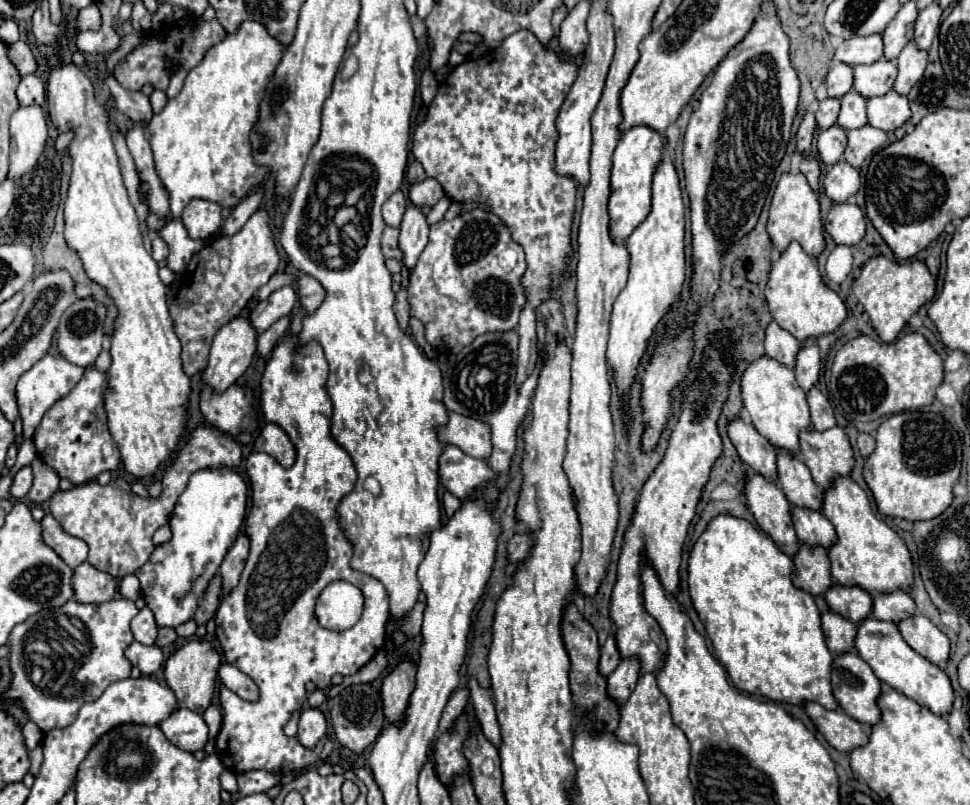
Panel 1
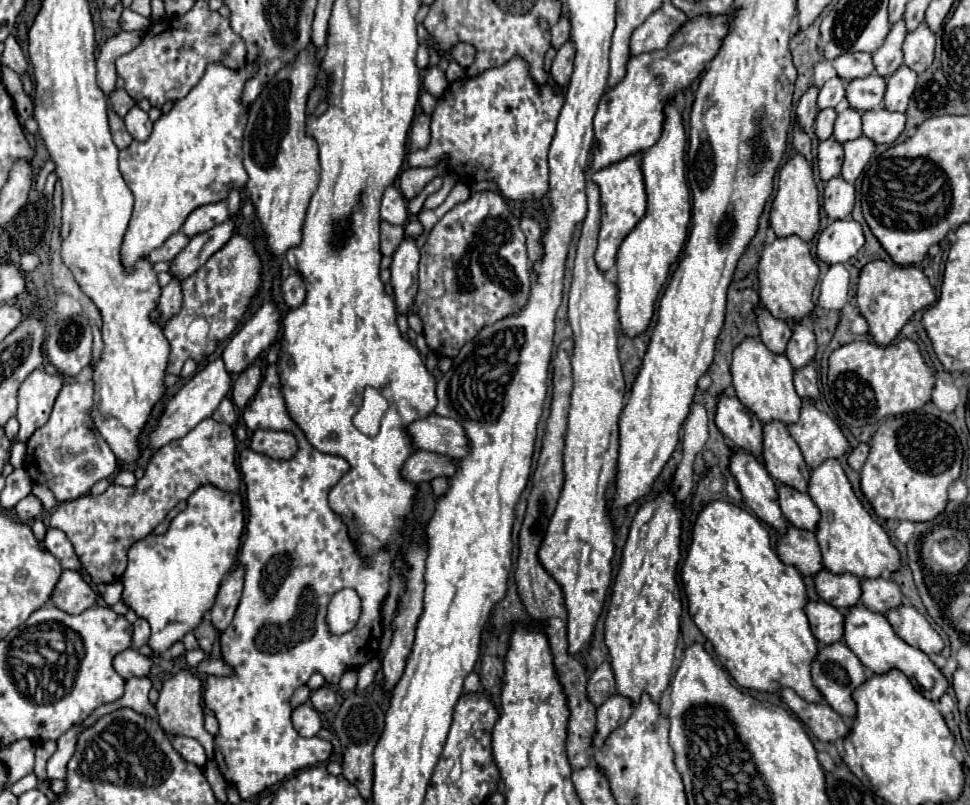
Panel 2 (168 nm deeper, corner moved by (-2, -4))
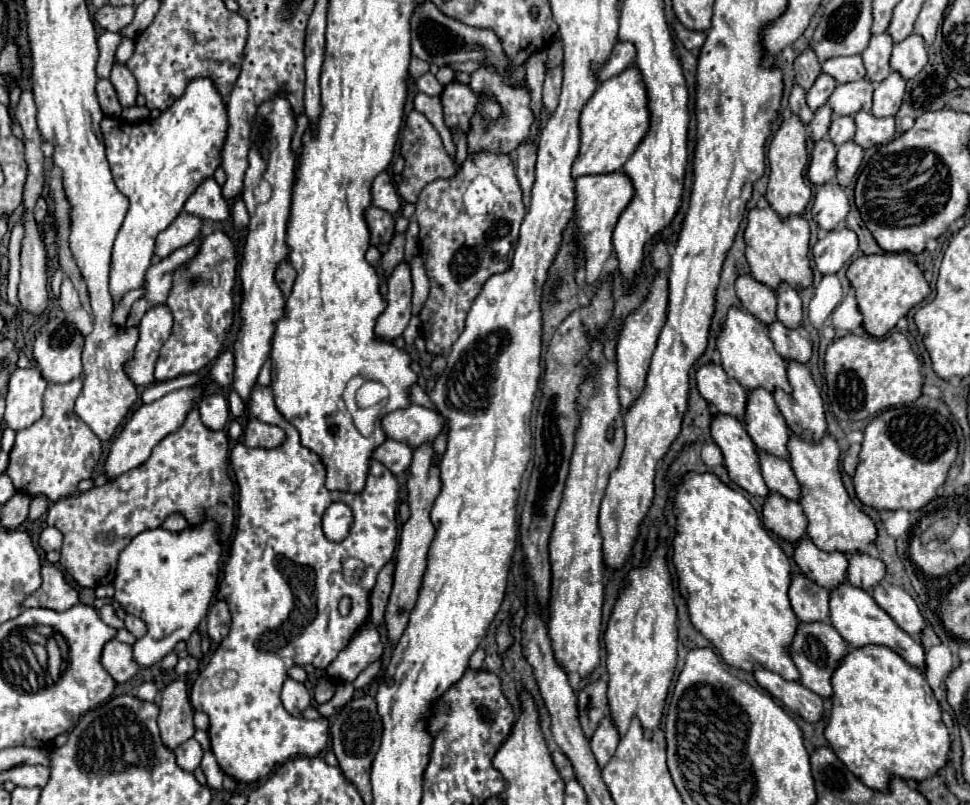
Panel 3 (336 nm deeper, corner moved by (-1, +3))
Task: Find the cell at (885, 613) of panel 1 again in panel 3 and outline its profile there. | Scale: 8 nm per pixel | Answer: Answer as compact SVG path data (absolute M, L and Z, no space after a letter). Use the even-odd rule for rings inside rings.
M868 553L852 555L848 565L848 583L854 587L860 587L864 591L872 591L882 579L884 579L884 563L876 557L870 557Z

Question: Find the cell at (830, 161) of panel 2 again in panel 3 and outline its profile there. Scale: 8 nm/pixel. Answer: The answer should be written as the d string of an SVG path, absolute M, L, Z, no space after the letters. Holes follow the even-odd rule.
M822 139L814 145L808 179L814 185L822 185L832 181L834 177L836 177L836 145L832 145L830 139Z

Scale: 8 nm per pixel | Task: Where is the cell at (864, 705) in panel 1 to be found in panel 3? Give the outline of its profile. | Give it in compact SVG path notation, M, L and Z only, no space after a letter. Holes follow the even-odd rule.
M828 621L800 623L800 627L794 635L794 643L790 647L790 655L800 671L800 683L826 699L832 697L830 679L832 679L832 673L836 671L836 665L840 665L840 657L844 657L844 653L848 653L848 645Z

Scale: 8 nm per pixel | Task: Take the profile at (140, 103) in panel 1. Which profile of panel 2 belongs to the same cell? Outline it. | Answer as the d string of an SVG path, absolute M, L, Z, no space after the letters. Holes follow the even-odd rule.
M119 88L119 90L113 90L113 92L109 94L109 106L111 106L111 110L113 110L117 116L123 118L123 116L129 112L129 108L135 106L135 100L133 100L123 88Z

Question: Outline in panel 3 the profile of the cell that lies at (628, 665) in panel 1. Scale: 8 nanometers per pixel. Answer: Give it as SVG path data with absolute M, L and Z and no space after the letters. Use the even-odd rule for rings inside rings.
M608 713L608 715L600 721L596 733L594 733L592 739L590 739L592 753L594 753L594 757L596 757L596 761L598 761L600 767L604 767L604 765L608 763L608 759L612 757L618 741L620 741L620 733L618 733L618 729L616 729L616 721L614 721L614 717Z

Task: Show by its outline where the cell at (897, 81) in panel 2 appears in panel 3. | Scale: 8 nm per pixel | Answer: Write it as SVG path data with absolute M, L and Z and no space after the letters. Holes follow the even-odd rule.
M892 71L874 89L874 107L872 107L872 113L876 117L896 115L898 109L900 109L902 97L904 97L904 89L906 89L904 77L900 77L900 73Z

